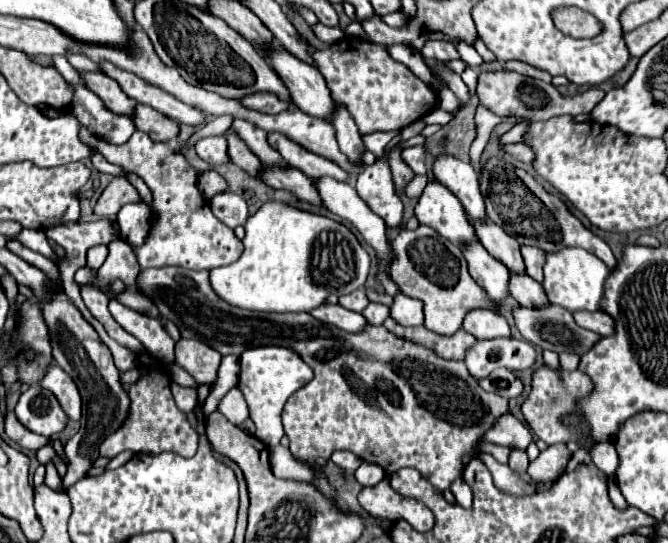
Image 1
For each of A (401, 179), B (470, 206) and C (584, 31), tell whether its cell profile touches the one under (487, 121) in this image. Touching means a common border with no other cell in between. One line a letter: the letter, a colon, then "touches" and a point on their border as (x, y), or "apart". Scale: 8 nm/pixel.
A: apart
B: touches (473, 167)
C: apart

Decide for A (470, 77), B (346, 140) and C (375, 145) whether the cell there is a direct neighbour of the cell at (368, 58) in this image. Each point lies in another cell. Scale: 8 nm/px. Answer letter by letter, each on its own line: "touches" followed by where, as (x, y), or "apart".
A: apart
B: touches (351, 116)
C: touches (380, 130)

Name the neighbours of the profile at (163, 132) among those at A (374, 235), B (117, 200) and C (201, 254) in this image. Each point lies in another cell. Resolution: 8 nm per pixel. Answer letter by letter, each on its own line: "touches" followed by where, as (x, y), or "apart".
A: apart
B: apart
C: touches (151, 138)

